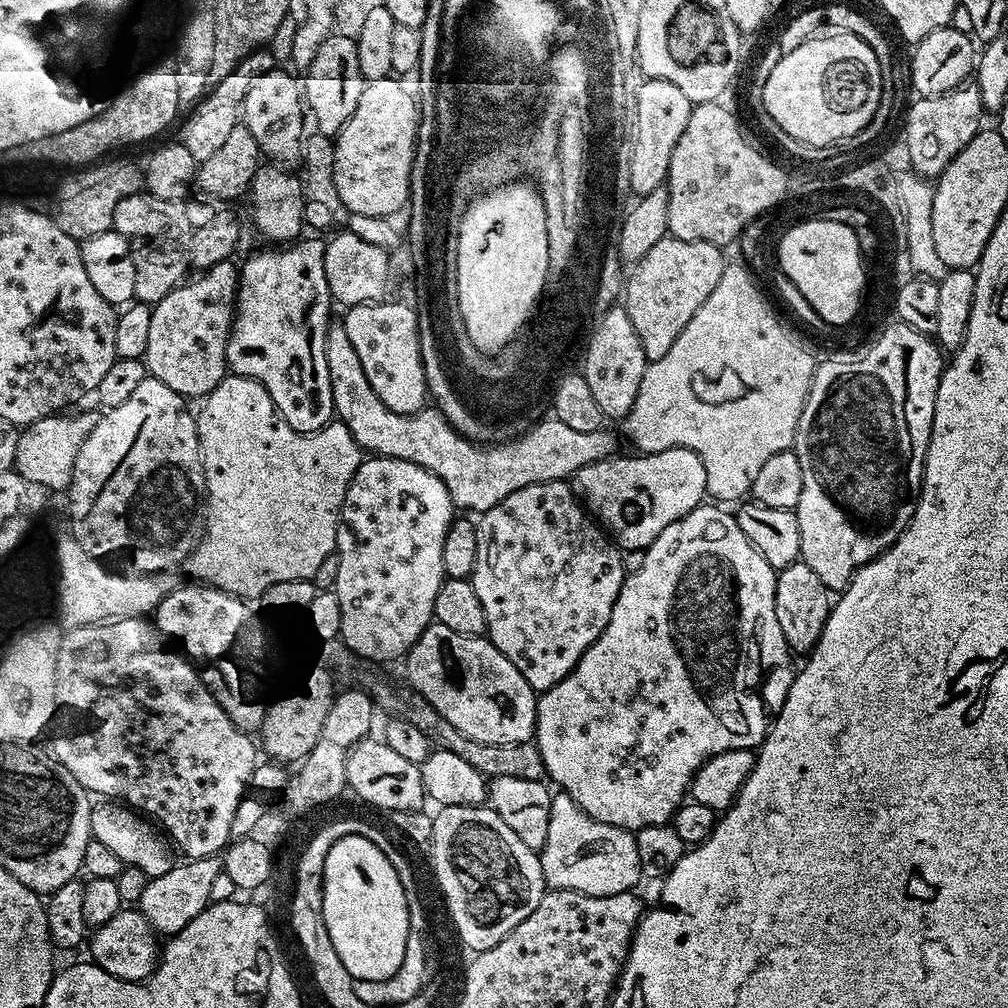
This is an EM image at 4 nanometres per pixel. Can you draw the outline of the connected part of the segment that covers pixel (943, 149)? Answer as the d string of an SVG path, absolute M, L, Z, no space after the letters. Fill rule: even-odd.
M965 82L953 92L941 96L916 98L908 108L908 117L904 120L902 137L909 147L911 171L925 178L939 178L950 166L954 157L963 150L966 142L982 131L980 115L985 115L980 91L975 83Z

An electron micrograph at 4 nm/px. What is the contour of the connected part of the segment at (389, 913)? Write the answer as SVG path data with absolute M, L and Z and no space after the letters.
M349 838L347 840L339 840L334 842L334 846L330 846L330 854L326 854L326 862L324 863L324 921L326 922L326 930L330 934L330 942L334 946L334 950L338 954L340 964L348 971L349 977L356 980L378 980L386 976L393 976L398 966L402 966L402 954L404 953L404 937L406 935L406 913L404 910L404 887L402 882L396 879L396 871L394 866L388 864L387 858L382 855L381 849L374 846L371 840L362 840L359 838Z

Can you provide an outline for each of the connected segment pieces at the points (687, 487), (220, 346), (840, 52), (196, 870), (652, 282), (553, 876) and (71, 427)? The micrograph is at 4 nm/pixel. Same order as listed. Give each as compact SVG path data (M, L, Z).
M671 448L632 455L636 456L617 454L582 466L582 470L578 470L574 477L574 491L585 509L594 514L595 519L621 549L643 550L652 545L654 538L658 538L658 534L662 534L662 530L666 530L670 522L678 522L686 513L700 507L708 491L706 466L702 466L702 458L698 458L698 454L694 454L694 450L689 448Z
M232 260L218 262L213 268L201 271L197 280L189 279L181 283L153 307L150 339L146 341L142 357L144 366L147 375L158 378L158 382L166 382L166 386L170 386L170 390L174 390L179 396L203 398L215 390L218 382L224 380L228 363L228 335L232 329L238 291L238 268L234 265Z
M832 32L831 34L821 34L815 40L807 40L802 46L798 46L798 50L790 50L783 53L781 61L770 72L770 76L766 78L764 88L764 110L769 116L781 127L784 134L792 139L796 139L800 143L808 144L811 148L827 148L831 149L832 144L836 144L839 140L848 140L851 136L856 136L860 131L867 129L871 122L872 115L878 110L880 96L880 67L878 66L878 58L874 58L874 50L870 50L870 46L866 42L862 42L862 38L858 38L849 32Z
M216 858L185 859L183 863L176 862L166 874L149 879L138 903L138 910L146 918L146 922L150 922L152 929L164 938L175 936L187 924L194 922L198 914L202 914L202 910L207 908L212 900L210 889L214 887L214 878L218 878L222 871L221 861Z
M665 238L658 241L642 259L635 261L633 268L636 269L633 270L632 277L627 277L622 304L628 309L630 322L634 322L634 330L638 330L642 350L649 362L662 358L662 354L670 351L670 346L674 346L678 334L682 334L690 318L694 318L698 306L702 306L702 302L710 298L714 286L718 286L726 263L726 257L720 252L723 251L717 245L705 240Z
M557 791L550 808L550 830L538 853L549 889L581 892L587 896L609 896L633 891L642 880L638 846L631 831L590 818L565 792Z
M80 412L77 416L68 415L72 414L47 416L27 425L20 434L14 470L22 474L22 478L30 478L30 482L38 482L45 490L67 489L71 485L78 450L82 450L82 442L86 442L90 430L94 430L98 419L97 413L92 412Z

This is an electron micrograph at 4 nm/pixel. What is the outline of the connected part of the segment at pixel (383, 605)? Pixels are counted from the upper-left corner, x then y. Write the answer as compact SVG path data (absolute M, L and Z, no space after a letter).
M373 455L371 458L361 459L354 478L350 478L350 486L346 486L346 498L340 507L340 521L336 527L336 550L334 555L338 558L338 578L334 591L338 598L338 606L342 606L342 626L339 639L346 647L364 660L385 662L407 657L408 651L418 642L418 638L428 629L434 620L434 598L438 598L438 590L444 585L445 574L442 566L442 542L446 540L446 530L454 519L454 505L446 486L430 470L418 466L414 462L394 460L390 456Z

